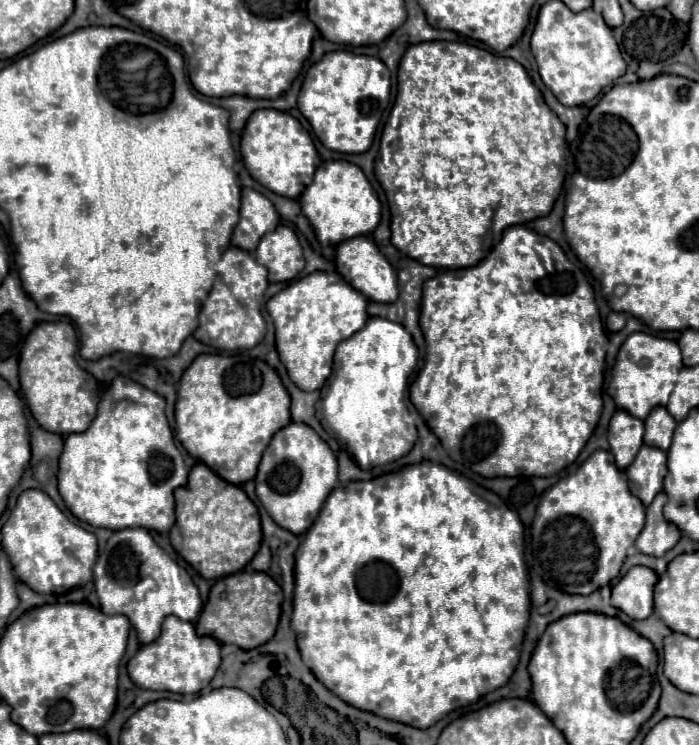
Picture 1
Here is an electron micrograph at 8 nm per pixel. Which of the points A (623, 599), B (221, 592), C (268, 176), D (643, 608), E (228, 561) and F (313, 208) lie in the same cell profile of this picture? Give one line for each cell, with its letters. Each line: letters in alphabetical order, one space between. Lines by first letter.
A D
B
C
E
F

